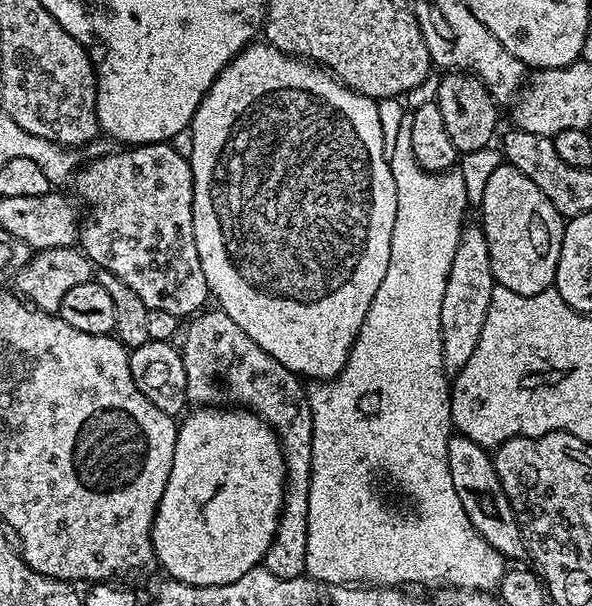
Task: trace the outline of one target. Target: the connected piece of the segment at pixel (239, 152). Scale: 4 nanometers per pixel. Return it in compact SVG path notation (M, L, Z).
M253 41L228 62L214 85L210 85L206 97L202 97L194 113L190 130L190 162L194 177L194 241L202 261L202 273L206 273L211 298L220 302L217 303L219 310L225 311L234 325L238 325L238 329L250 337L250 341L266 349L274 361L284 363L286 369L295 375L308 381L323 381L339 375L366 321L370 301L374 301L374 293L378 293L378 285L382 285L382 277L386 277L386 265L390 265L390 237L394 233L394 217L398 209L392 165L384 155L377 100L352 91L319 65L282 53L267 41Z

